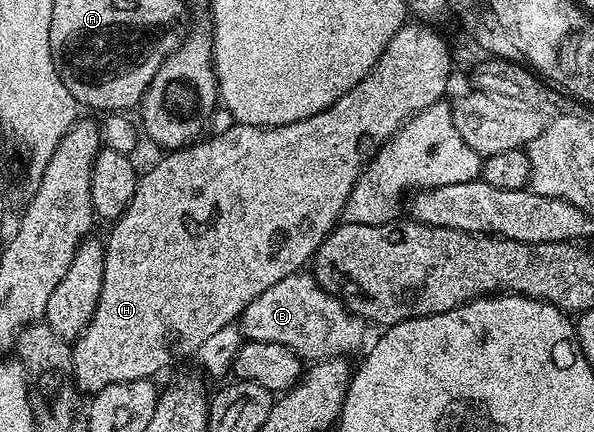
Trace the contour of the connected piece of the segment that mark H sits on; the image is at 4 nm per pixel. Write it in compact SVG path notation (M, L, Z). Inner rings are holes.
M420 21L405 22L404 26L394 33L394 37L386 45L383 55L372 67L370 74L362 81L358 81L354 89L338 97L338 101L334 101L334 105L330 105L322 113L281 127L255 127L233 122L232 127L224 132L213 134L213 139L205 138L187 147L169 150L165 154L168 155L165 159L158 160L145 175L143 172L139 176L134 197L119 219L111 224L112 232L109 233L108 239L106 238L104 276L94 317L86 325L83 333L71 344L72 374L81 392L95 393L106 389L111 383L133 383L135 379L151 380L152 375L182 362L187 355L195 356L202 341L206 341L210 333L218 333L218 329L222 329L227 323L236 323L240 312L246 305L250 305L250 301L254 301L254 297L282 281L282 277L297 274L303 268L300 266L304 262L305 266L315 256L320 242L343 216L347 198L350 197L355 183L359 180L360 172L364 170L370 157L375 155L416 112L426 110L430 105L445 98L448 74L452 71L452 55L448 52L447 41L434 28L423 25L425 24ZM252 171L260 171L260 179L256 179Z

